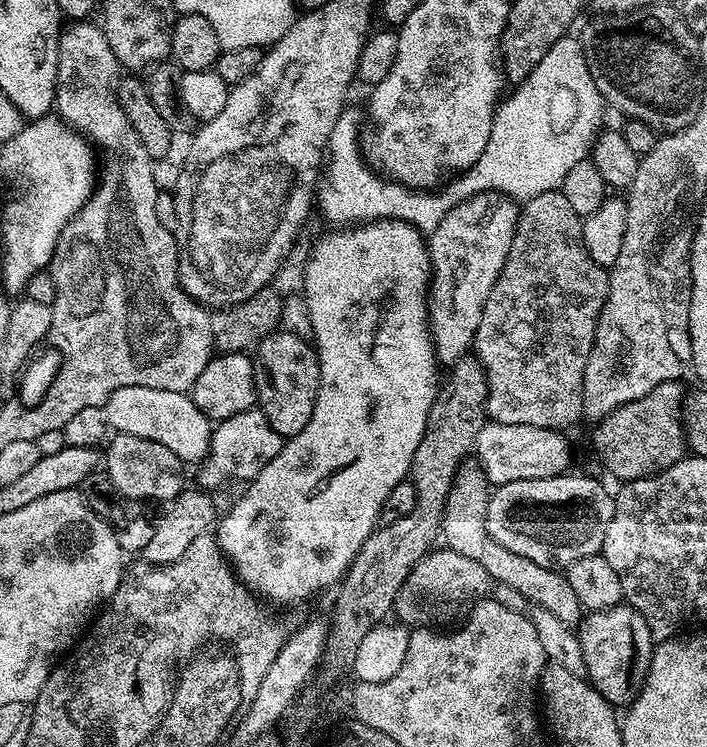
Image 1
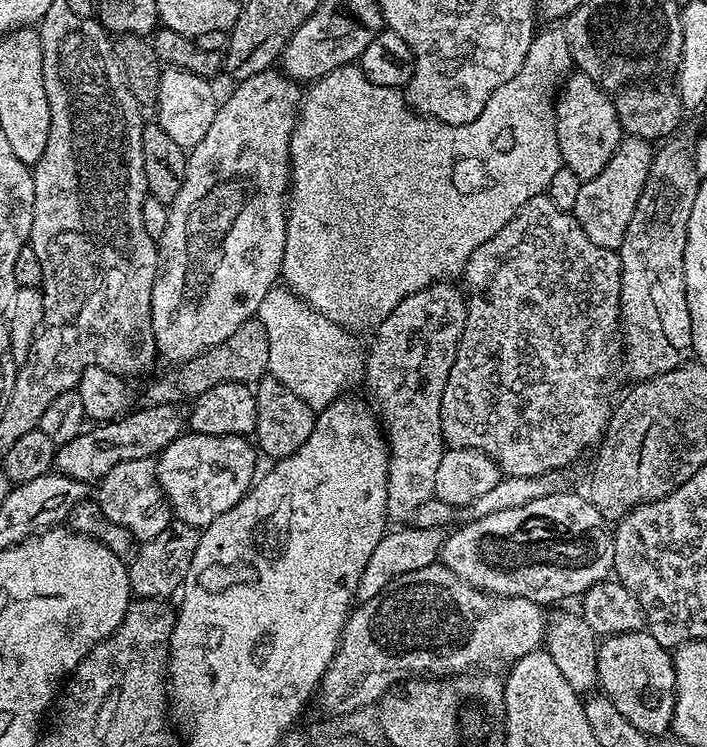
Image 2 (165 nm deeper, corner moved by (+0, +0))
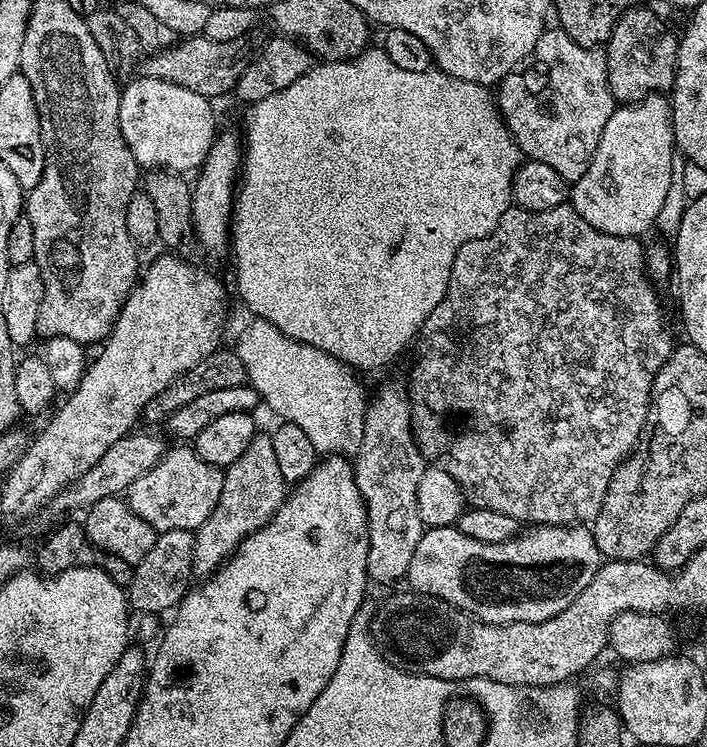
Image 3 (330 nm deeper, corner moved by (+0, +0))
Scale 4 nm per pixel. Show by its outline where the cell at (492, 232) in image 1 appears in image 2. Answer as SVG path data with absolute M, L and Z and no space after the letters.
M452 282L431 284L428 288L418 290L407 296L402 302L398 302L398 306L394 306L394 310L390 310L387 318L374 329L373 336L376 337L372 340L372 348L370 344L366 352L363 379L368 380L368 388L372 391L373 398L376 399L374 408L382 421L382 431L388 442L388 518L389 521L400 526L411 522L418 510L418 506L422 506L422 502L426 502L431 496L436 495L434 478L438 474L438 462L442 462L442 454L446 450L444 435L442 434L442 390L446 390L446 378L450 378L450 366L454 366L458 342L466 330L466 310L468 309L465 293L459 287L456 289L454 285L455 283Z

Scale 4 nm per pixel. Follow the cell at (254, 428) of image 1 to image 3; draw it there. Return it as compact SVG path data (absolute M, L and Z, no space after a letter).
M176 446L173 450L165 451L154 467L146 470L138 482L134 482L128 488L126 499L128 505L157 533L169 532L177 528L192 532L200 528L206 518L218 506L218 494L222 494L222 482L224 473L219 468L210 466L210 462L202 462L198 458L195 447Z

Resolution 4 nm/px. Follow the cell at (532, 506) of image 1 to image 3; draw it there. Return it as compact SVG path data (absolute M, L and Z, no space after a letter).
M538 524L528 526L519 536L506 542L487 544L474 538L466 538L457 528L429 528L410 558L406 584L413 592L425 596L435 596L446 604L468 613L483 624L513 624L514 622L534 622L541 624L554 614L562 614L586 586L590 578L600 568L602 557L594 542L591 531L584 526L563 524Z

